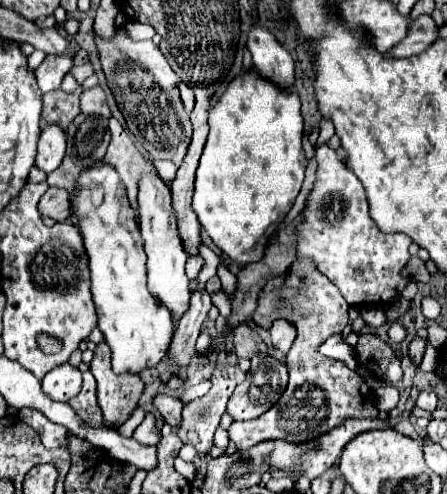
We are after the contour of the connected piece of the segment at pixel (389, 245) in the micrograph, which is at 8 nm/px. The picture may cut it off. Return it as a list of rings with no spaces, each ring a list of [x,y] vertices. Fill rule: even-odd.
[[[322,145],[316,149],[316,159],[318,171],[306,203],[306,221],[298,227],[298,257],[312,257],[318,271],[324,273],[354,307],[370,303],[384,305],[396,299],[408,285],[402,269],[410,259],[408,245],[412,239],[408,235],[380,233],[368,213],[362,183],[350,173],[336,151]]]

